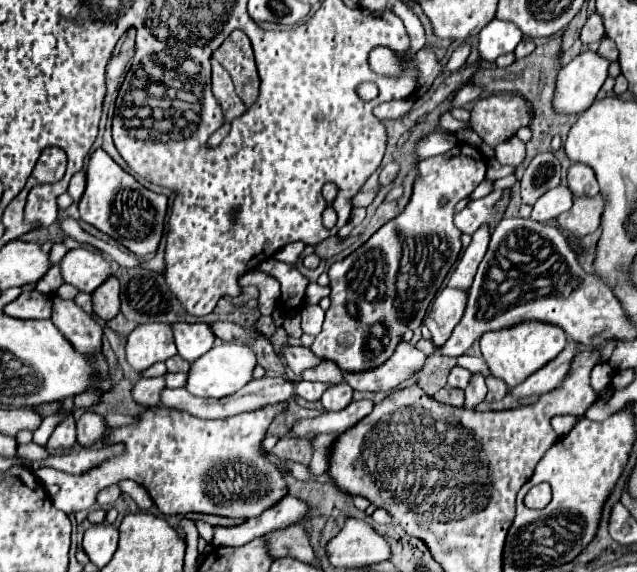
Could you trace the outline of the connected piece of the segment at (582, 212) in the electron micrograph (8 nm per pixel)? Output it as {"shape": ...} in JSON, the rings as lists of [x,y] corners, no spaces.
{"shape":[[[602,193],[594,197],[576,197],[570,211],[558,217],[558,223],[562,225],[564,231],[572,231],[576,237],[584,237],[600,227],[602,211],[604,211]]]}

